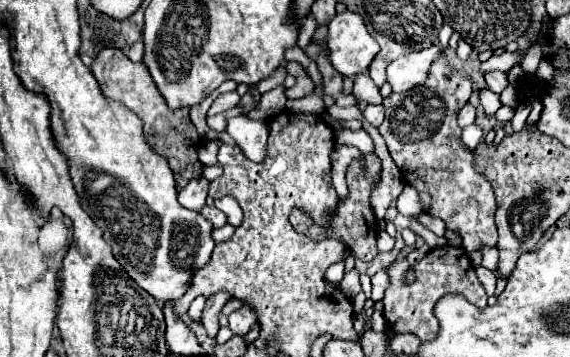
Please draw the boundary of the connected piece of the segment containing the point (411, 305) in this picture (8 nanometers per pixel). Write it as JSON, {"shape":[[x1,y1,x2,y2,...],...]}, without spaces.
{"shape":[[444,245,444,247,438,247,438,249,432,249,412,269,416,271,416,281,412,285,402,283,404,273,408,271,408,261,406,259,394,261,386,269,388,277,390,277,390,285,388,285,388,289,382,297,382,305,384,305,384,319,394,333,414,333,414,335,420,337,420,341,432,341,438,333,436,317,434,317,434,303,438,303,438,299,442,299,442,295,448,295,448,293,464,295,476,307,486,307,488,295,486,295,482,283,478,281,478,277,474,273,474,267,470,265,462,247]]}

